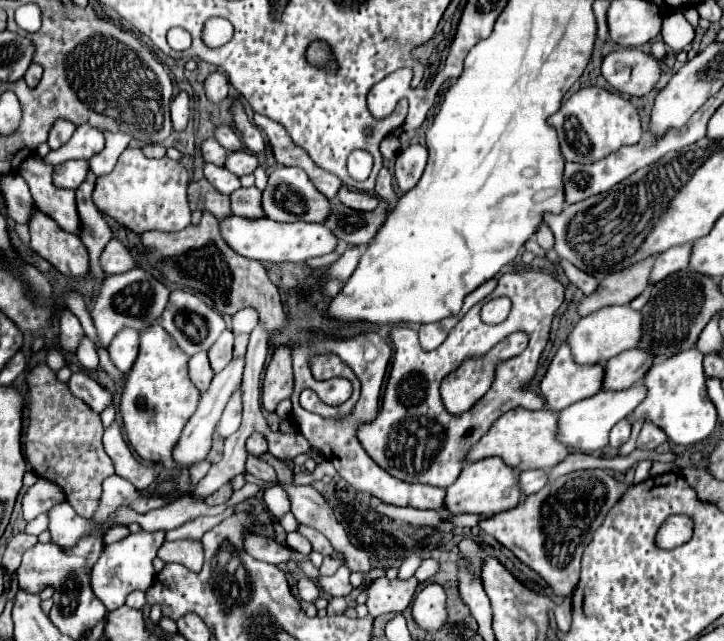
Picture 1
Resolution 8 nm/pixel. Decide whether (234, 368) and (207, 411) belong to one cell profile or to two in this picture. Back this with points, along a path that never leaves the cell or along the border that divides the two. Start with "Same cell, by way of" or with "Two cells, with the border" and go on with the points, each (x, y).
Same cell, by way of (207, 409)

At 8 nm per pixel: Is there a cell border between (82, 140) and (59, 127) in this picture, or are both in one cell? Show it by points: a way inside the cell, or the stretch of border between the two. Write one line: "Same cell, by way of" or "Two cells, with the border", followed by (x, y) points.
Two cells, with the border (51, 150), (57, 150), (66, 145), (74, 135), (77, 127)

